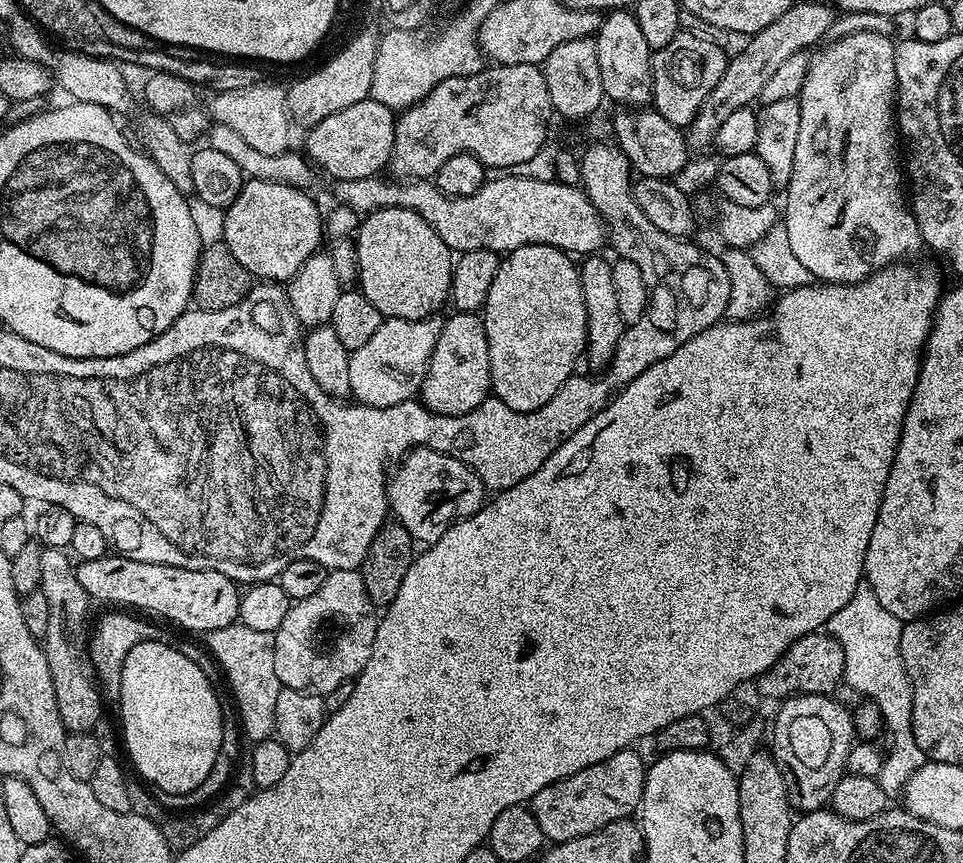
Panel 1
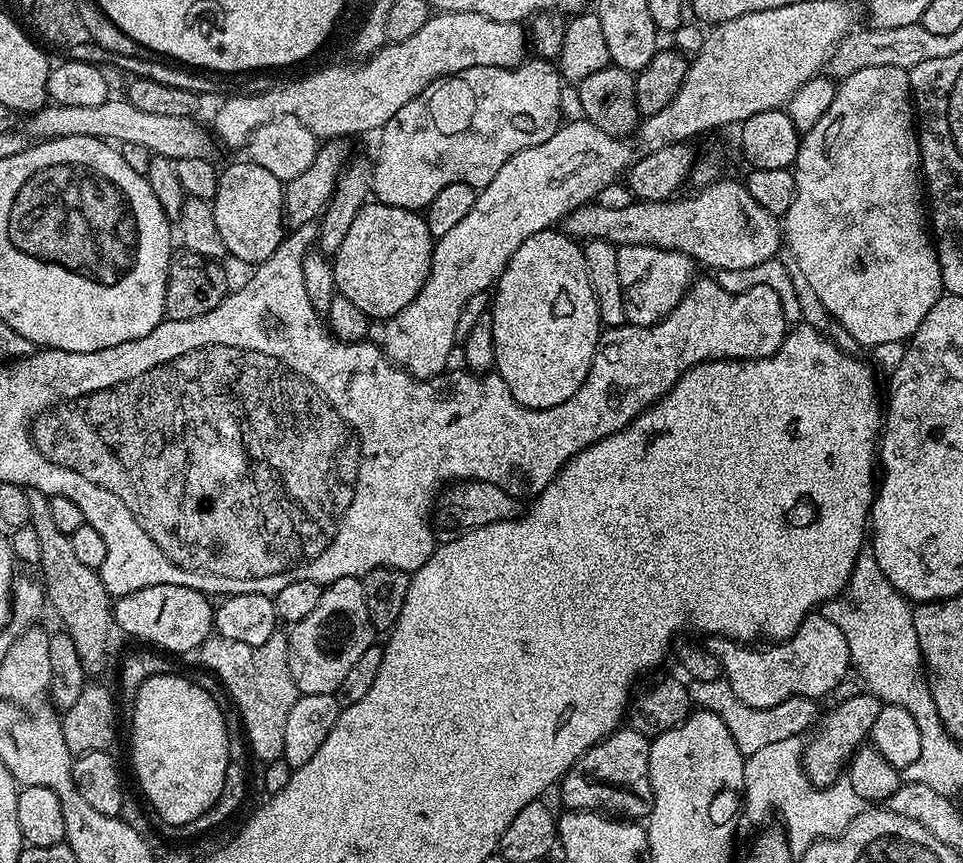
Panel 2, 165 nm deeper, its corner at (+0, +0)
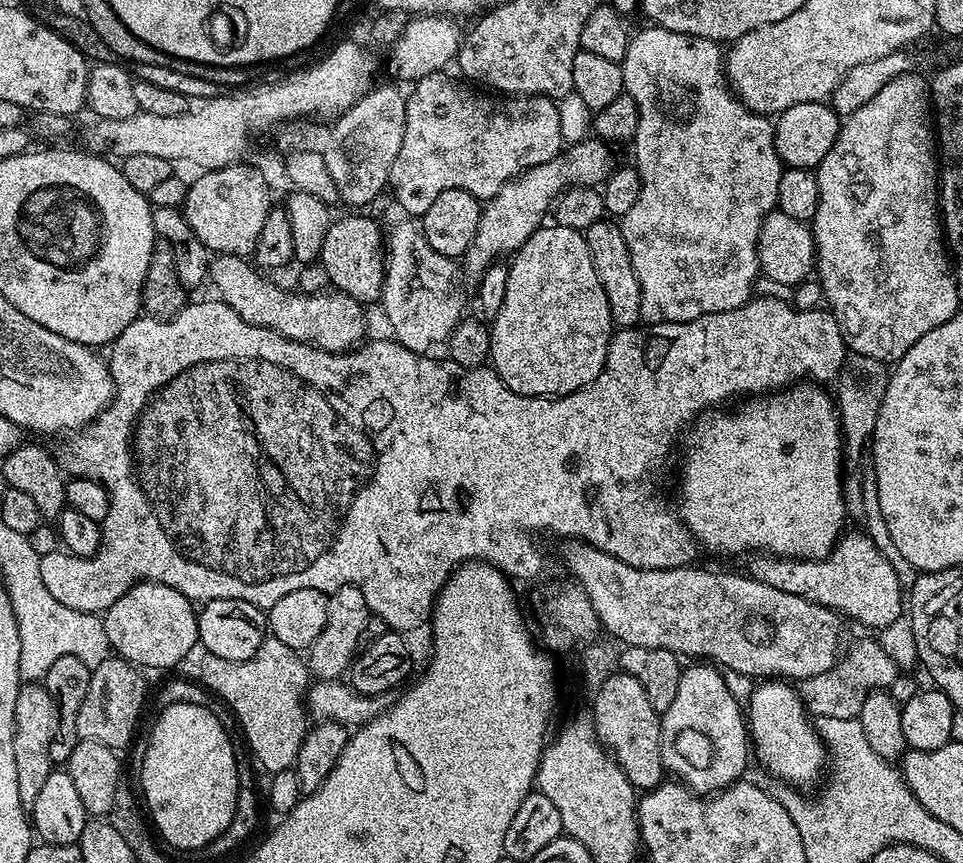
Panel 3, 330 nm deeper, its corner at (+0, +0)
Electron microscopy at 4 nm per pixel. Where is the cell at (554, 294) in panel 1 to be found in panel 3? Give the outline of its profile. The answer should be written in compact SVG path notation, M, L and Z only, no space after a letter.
M555 222L542 226L537 232L530 234L530 238L526 238L526 242L514 253L507 267L509 278L507 279L506 296L503 299L501 310L498 311L495 320L491 321L490 324L492 333L490 364L500 375L502 382L506 382L506 386L510 386L510 390L514 390L523 396L568 396L571 392L582 390L590 382L594 382L594 378L598 378L598 374L602 374L604 369L608 347L614 335L614 325L610 314L610 306L606 302L606 290L602 290L602 282L598 282L598 270L594 270L590 246L586 246L586 238L583 232Z

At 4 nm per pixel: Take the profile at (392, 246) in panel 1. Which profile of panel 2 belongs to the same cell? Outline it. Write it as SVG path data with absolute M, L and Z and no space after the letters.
M369 202L358 210L342 246L338 246L331 257L336 291L339 295L350 298L350 302L354 302L354 306L358 306L358 310L362 310L369 321L387 322L394 314L406 310L406 306L414 302L418 290L422 290L432 269L433 247L434 237L428 229L427 219L419 211Z

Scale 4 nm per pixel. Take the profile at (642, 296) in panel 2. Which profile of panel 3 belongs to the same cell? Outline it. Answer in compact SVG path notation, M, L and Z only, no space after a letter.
M648 26L645 32L631 37L628 49L622 61L624 72L624 89L627 95L632 96L638 106L638 130L634 137L636 144L636 161L634 167L640 182L640 197L626 214L619 217L618 223L622 230L622 238L626 238L626 250L630 250L630 262L634 266L634 274L638 274L638 286L642 290L641 321L650 324L681 324L690 322L694 318L702 318L706 314L718 314L722 310L738 310L738 306L747 304L753 299L752 283L760 271L760 228L771 212L777 211L778 182L786 165L778 156L774 146L776 129L773 121L765 113L755 112L744 105L743 100L736 95L728 83L726 75L726 56L721 45L715 40L687 36L671 32L665 28Z

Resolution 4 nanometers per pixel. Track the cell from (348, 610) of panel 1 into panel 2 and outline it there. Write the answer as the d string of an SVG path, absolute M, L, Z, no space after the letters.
M351 576L350 578L338 578L332 584L327 585L321 591L318 598L318 606L314 606L311 614L306 614L302 622L291 625L288 637L288 661L290 662L290 674L296 683L297 693L300 694L335 694L342 678L346 678L354 662L362 658L362 653L367 648L373 647L374 629L370 616L367 614L367 594L364 592L363 579Z

